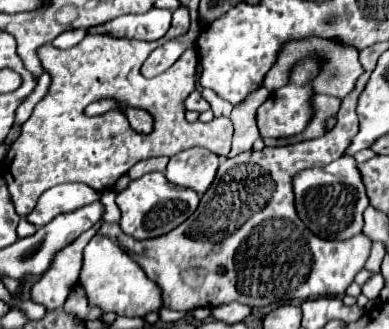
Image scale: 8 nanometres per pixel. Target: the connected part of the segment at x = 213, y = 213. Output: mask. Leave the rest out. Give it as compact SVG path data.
M368 73L360 75L352 93L342 99L342 107L338 111L336 127L324 137L286 145L286 147L264 147L262 151L246 151L236 155L234 159L222 159L214 183L202 195L198 209L190 219L172 229L166 235L156 239L136 241L126 235L118 223L102 223L102 235L116 235L118 245L142 267L142 271L156 281L164 291L164 307L176 311L190 311L194 307L218 307L228 305L230 301L238 301L250 307L266 307L274 303L286 303L294 299L314 299L314 297L342 297L348 285L354 281L356 273L364 267L372 241L366 235L356 235L346 241L326 241L306 231L294 211L294 193L292 193L292 177L312 167L324 167L336 159L340 159L350 145L350 139L358 133L358 115L356 101L366 87Z

